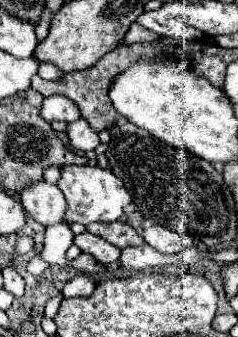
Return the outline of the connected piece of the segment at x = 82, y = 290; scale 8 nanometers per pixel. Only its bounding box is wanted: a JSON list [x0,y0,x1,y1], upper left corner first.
[62,275,96,299]

